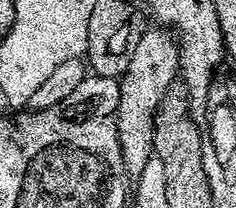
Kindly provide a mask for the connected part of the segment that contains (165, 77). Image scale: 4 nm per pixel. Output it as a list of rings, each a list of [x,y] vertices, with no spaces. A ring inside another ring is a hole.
[[[145,28],[138,48],[130,58],[130,67],[120,76],[118,103],[114,107],[114,120],[118,131],[118,143],[122,147],[122,163],[129,178],[142,175],[142,167],[154,156],[154,115],[164,94],[173,88],[178,77],[178,49],[173,38],[163,28]]]

